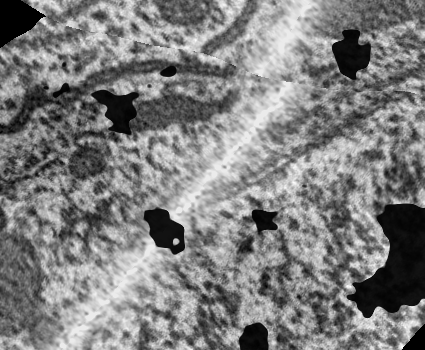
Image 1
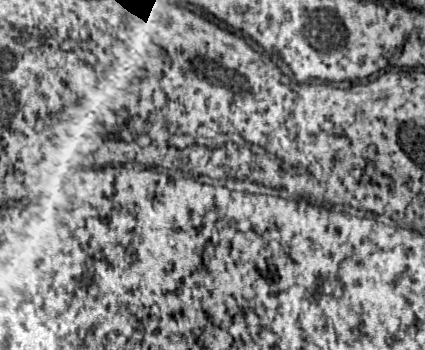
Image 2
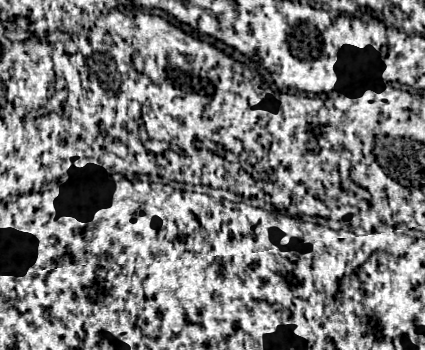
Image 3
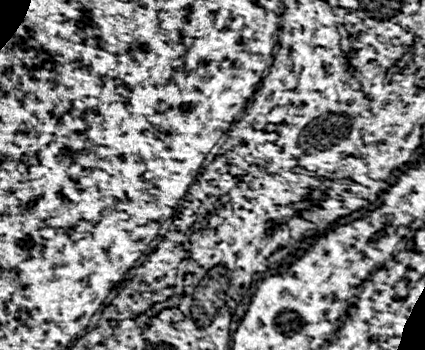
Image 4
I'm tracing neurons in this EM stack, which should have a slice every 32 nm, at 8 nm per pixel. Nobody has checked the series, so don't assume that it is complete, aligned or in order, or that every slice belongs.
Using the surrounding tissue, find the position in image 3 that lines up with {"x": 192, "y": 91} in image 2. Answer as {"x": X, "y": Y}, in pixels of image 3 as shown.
{"x": 163, "y": 99}

